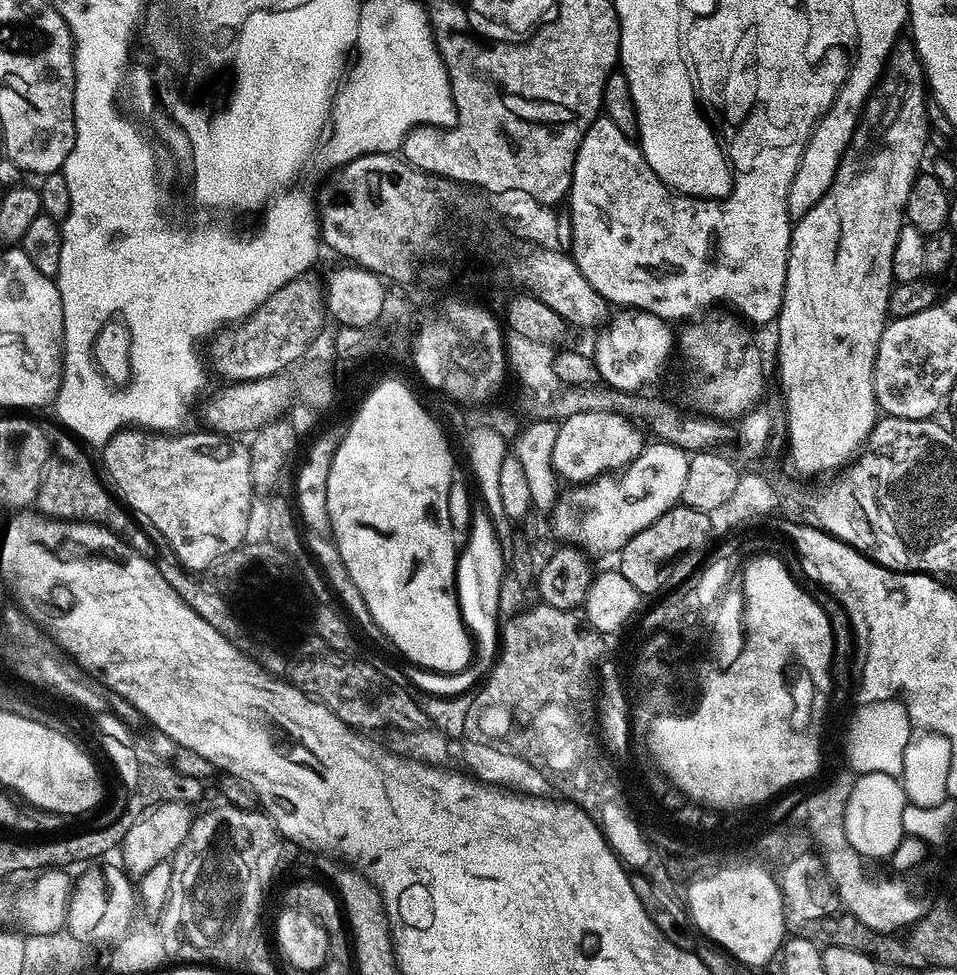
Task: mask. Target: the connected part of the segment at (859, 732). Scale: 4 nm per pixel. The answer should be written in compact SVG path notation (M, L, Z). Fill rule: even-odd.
M897 698L861 704L855 710L844 732L844 756L849 766L859 775L879 773L900 778L907 740L914 729L906 706Z

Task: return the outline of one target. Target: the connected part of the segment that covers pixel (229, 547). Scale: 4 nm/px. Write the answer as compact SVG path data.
M128 426L115 432L104 445L104 468L115 495L141 521L149 520L164 535L167 547L176 558L187 561L202 570L210 562L224 554L239 549L248 532L248 519L252 516L252 475L248 444L236 438L225 438L216 432L196 432L193 435L181 431L179 434L165 434L145 430L139 426Z

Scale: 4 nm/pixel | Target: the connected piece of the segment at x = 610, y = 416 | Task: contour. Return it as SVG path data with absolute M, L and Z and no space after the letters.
M616 412L578 413L564 418L558 430L558 438L554 441L554 470L557 477L561 481L568 480L564 482L583 482L627 468L646 447L646 439L638 429L640 428L633 421Z

